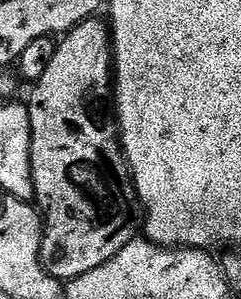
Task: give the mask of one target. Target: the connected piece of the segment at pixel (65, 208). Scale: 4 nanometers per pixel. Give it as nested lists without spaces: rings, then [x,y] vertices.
[[[94,17],[89,20],[81,22],[77,28],[70,29],[68,33],[56,44],[55,54],[53,55],[53,61],[50,63],[49,67],[45,70],[45,75],[41,76],[41,79],[34,82],[33,88],[35,89],[31,93],[31,101],[27,105],[27,110],[29,111],[29,123],[31,124],[31,166],[33,167],[33,183],[35,184],[35,195],[37,198],[37,208],[40,213],[43,214],[43,242],[41,243],[41,263],[45,267],[45,271],[49,275],[58,277],[60,281],[66,283],[75,280],[75,278],[85,275],[89,271],[93,271],[97,267],[101,267],[101,263],[109,263],[109,259],[113,259],[113,255],[117,255],[117,251],[121,251],[126,247],[129,242],[136,240],[138,231],[141,229],[141,206],[139,204],[139,197],[135,194],[135,183],[131,180],[131,169],[127,166],[127,161],[123,157],[123,142],[121,140],[121,134],[119,132],[119,122],[112,110],[109,108],[109,102],[113,97],[113,50],[111,48],[111,31],[108,24],[99,17]]]

